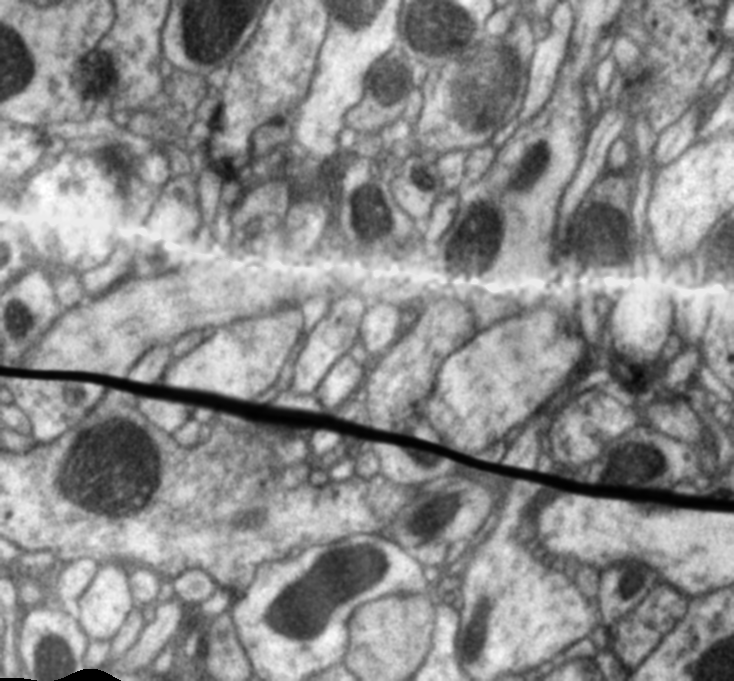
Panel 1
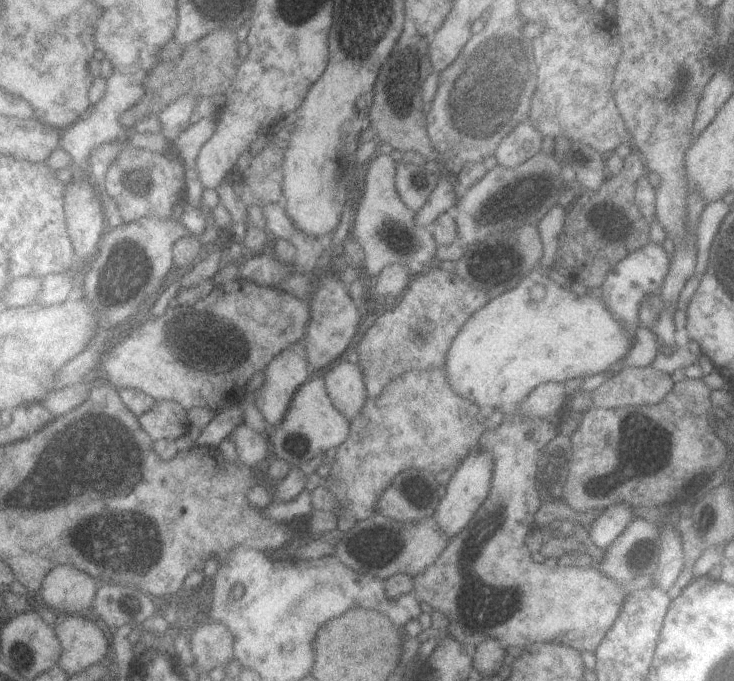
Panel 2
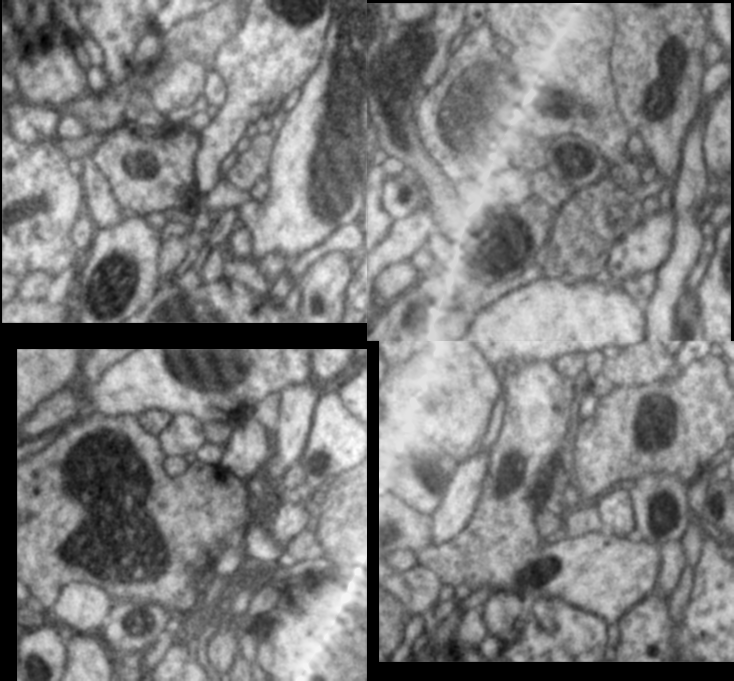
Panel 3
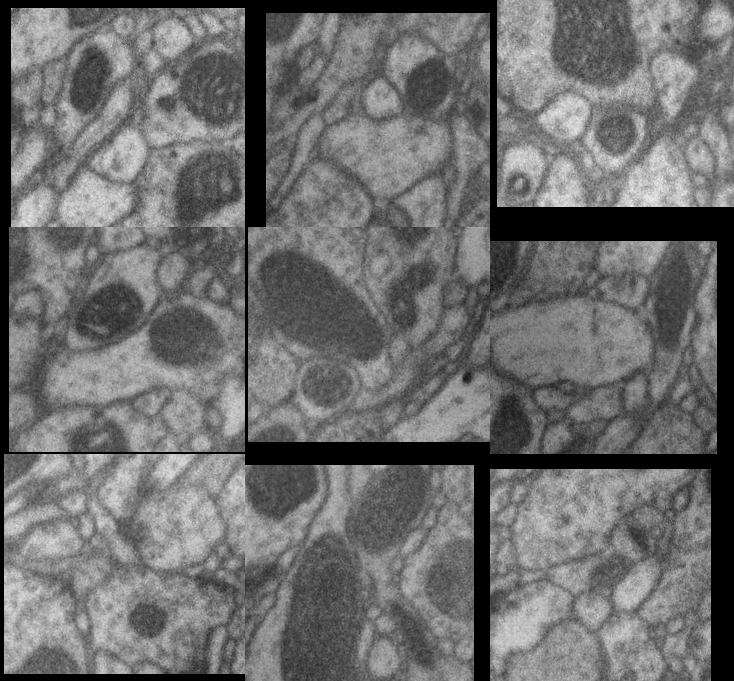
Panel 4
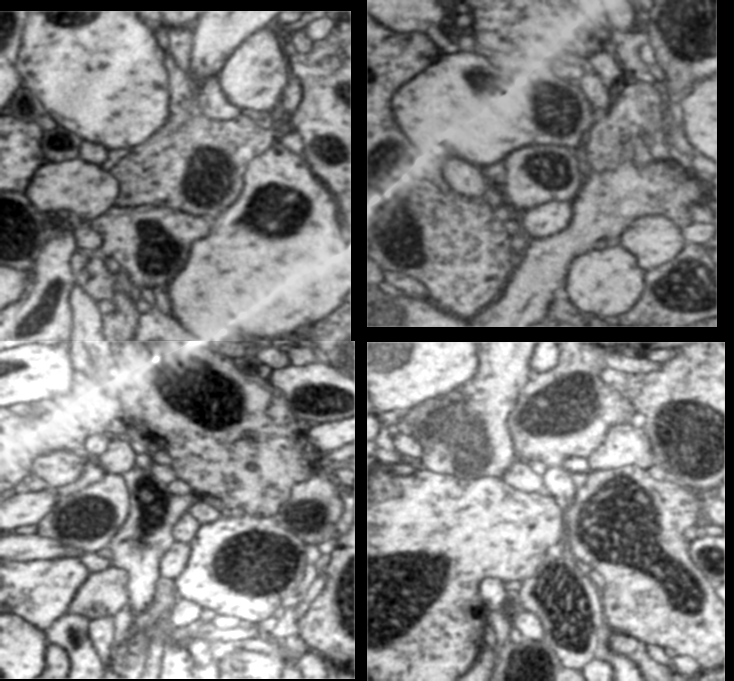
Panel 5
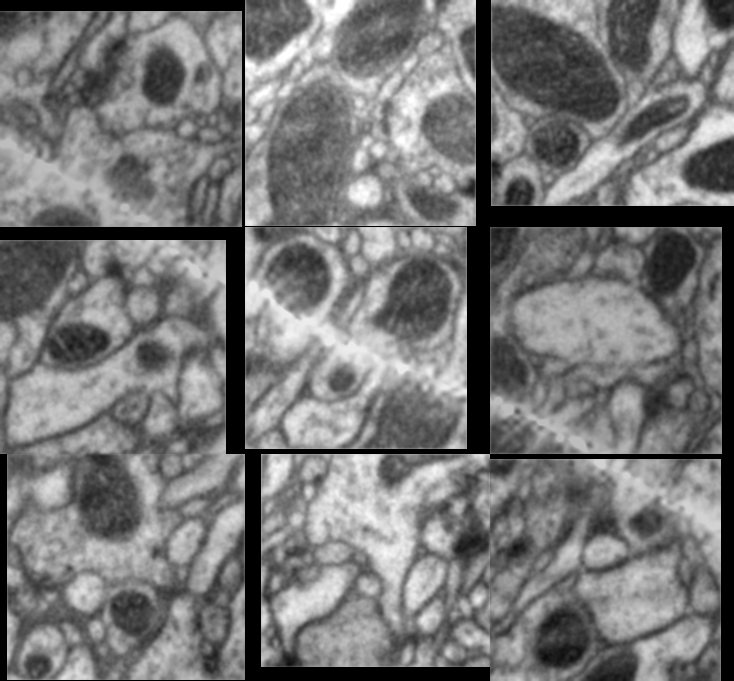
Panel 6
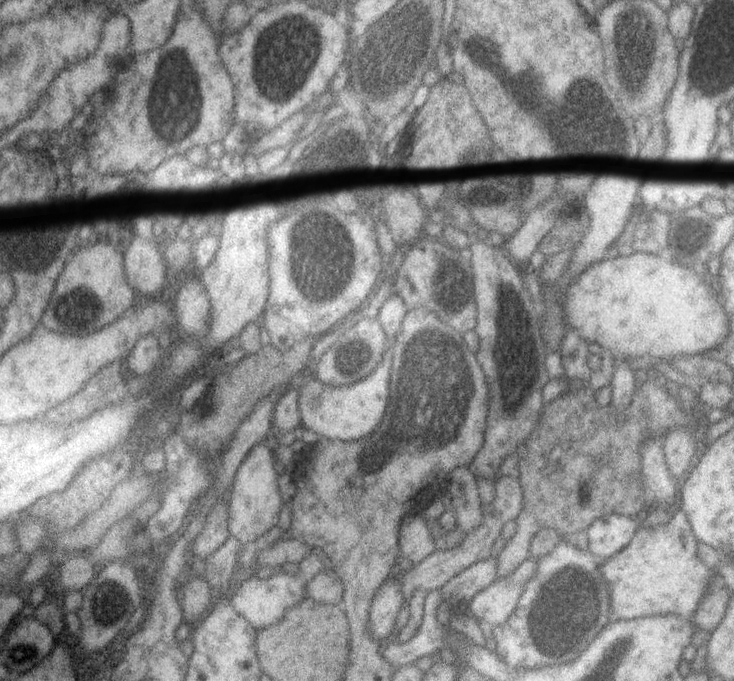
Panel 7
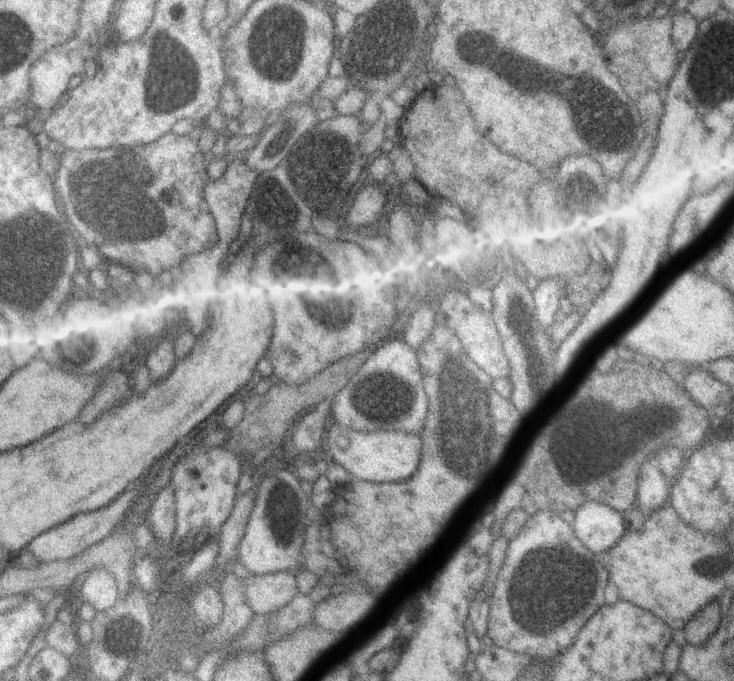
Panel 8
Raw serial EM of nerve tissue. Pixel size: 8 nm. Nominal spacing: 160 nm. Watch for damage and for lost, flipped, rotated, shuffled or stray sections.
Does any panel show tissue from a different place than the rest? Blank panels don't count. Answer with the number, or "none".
5

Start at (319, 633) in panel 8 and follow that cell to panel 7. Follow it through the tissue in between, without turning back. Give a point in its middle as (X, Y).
(312, 649)

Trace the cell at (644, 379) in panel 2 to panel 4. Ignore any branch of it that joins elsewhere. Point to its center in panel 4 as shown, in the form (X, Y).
(604, 404)

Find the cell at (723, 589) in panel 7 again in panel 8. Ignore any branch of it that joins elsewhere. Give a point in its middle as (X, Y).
(704, 624)

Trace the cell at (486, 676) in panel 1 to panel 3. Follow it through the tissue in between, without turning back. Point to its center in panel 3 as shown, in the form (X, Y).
(499, 550)

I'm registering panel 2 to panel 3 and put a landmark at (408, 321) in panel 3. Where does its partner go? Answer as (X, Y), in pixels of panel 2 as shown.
(412, 311)

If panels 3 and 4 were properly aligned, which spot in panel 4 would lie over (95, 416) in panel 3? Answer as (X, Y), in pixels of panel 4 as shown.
(90, 399)

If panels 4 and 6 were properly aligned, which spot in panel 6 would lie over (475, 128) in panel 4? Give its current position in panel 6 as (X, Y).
(694, 578)

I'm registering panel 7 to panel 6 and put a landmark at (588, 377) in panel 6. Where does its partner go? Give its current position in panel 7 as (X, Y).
(609, 363)

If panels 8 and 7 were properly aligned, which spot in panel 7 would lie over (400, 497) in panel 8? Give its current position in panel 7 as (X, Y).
(372, 463)

